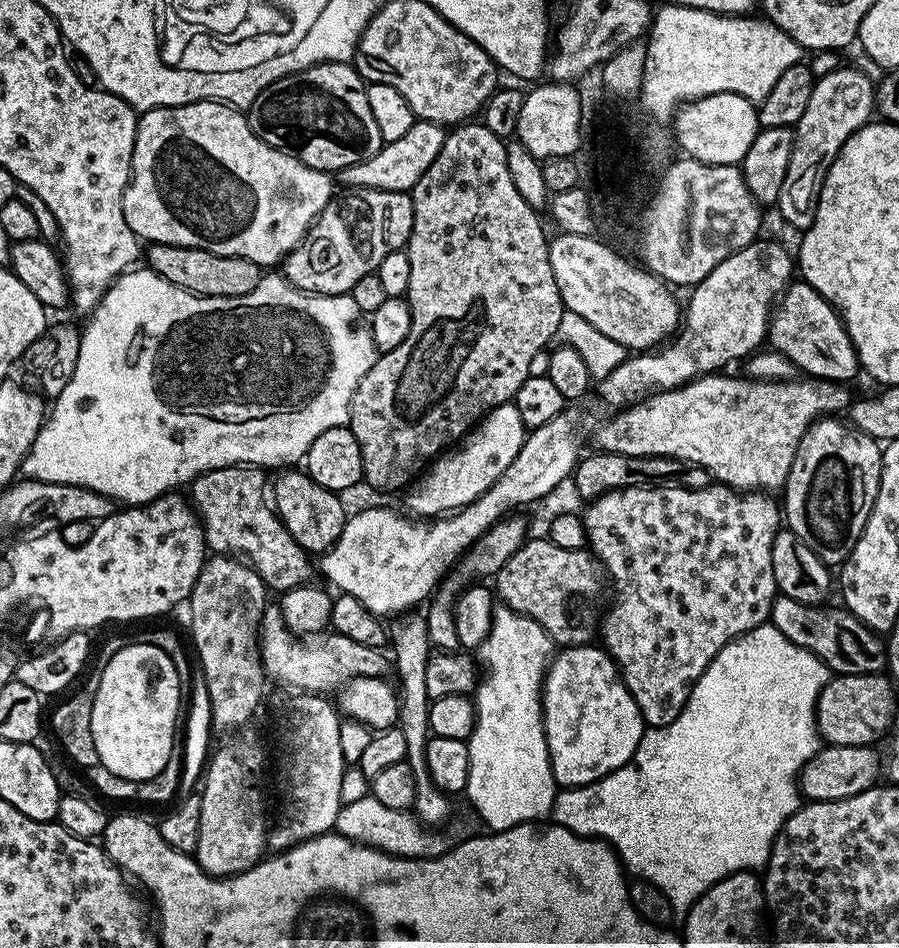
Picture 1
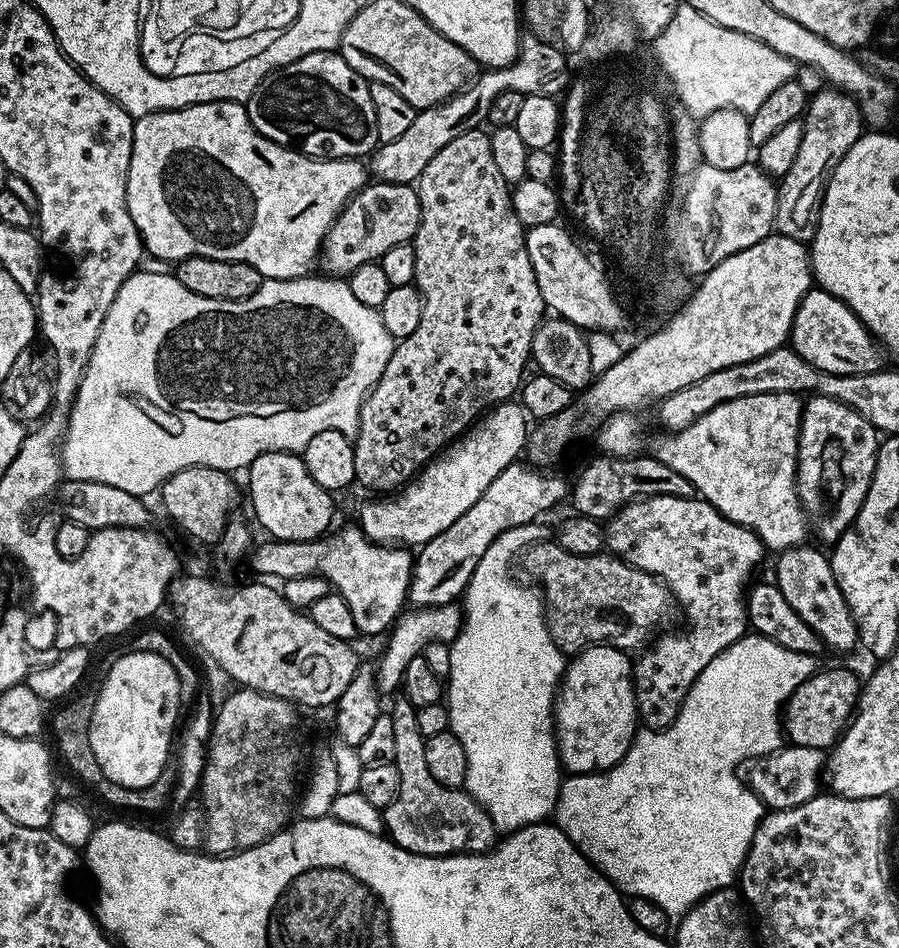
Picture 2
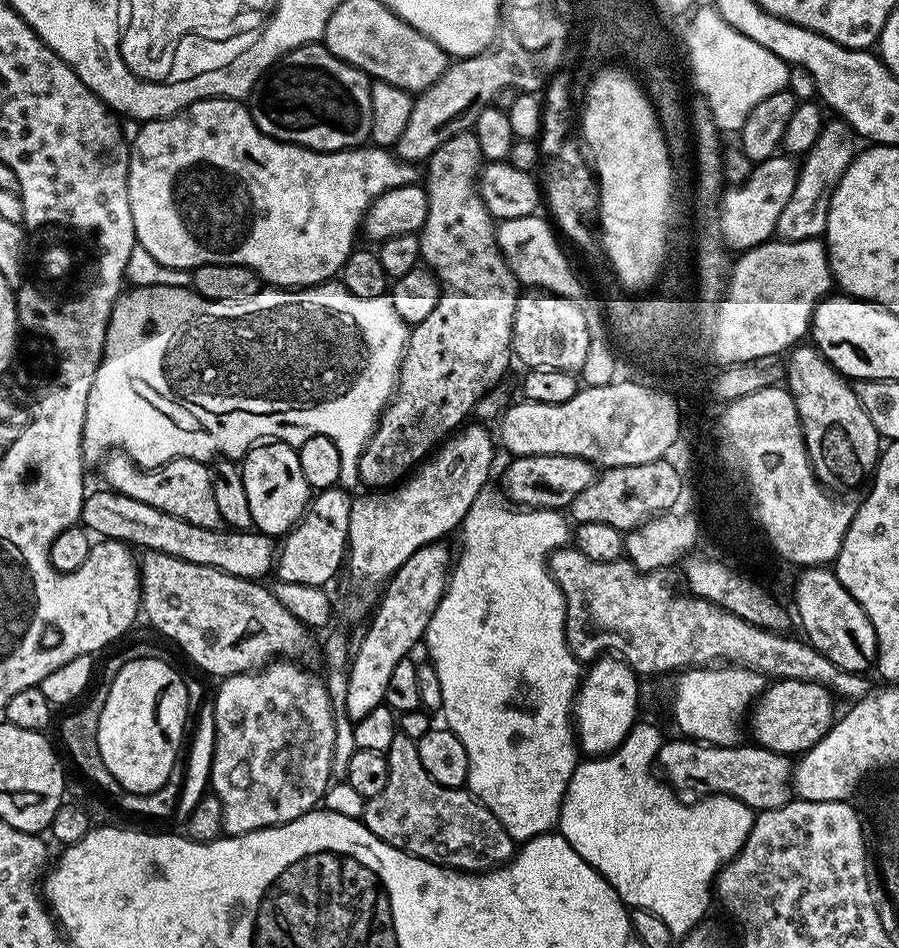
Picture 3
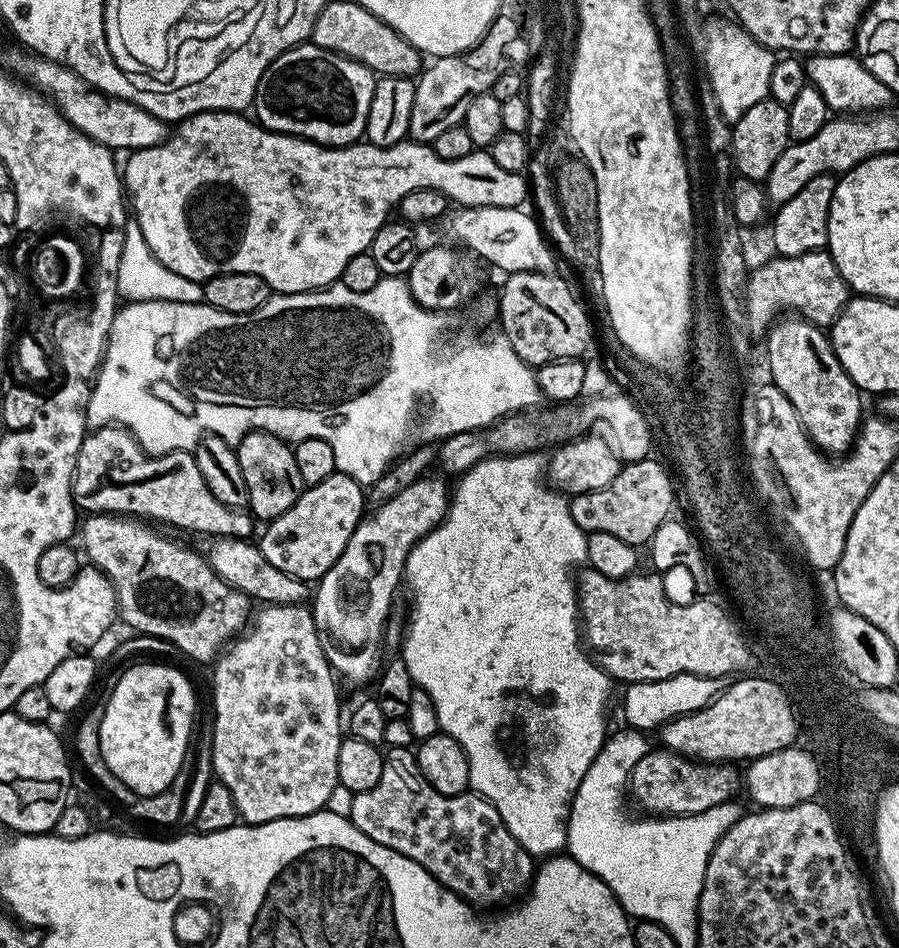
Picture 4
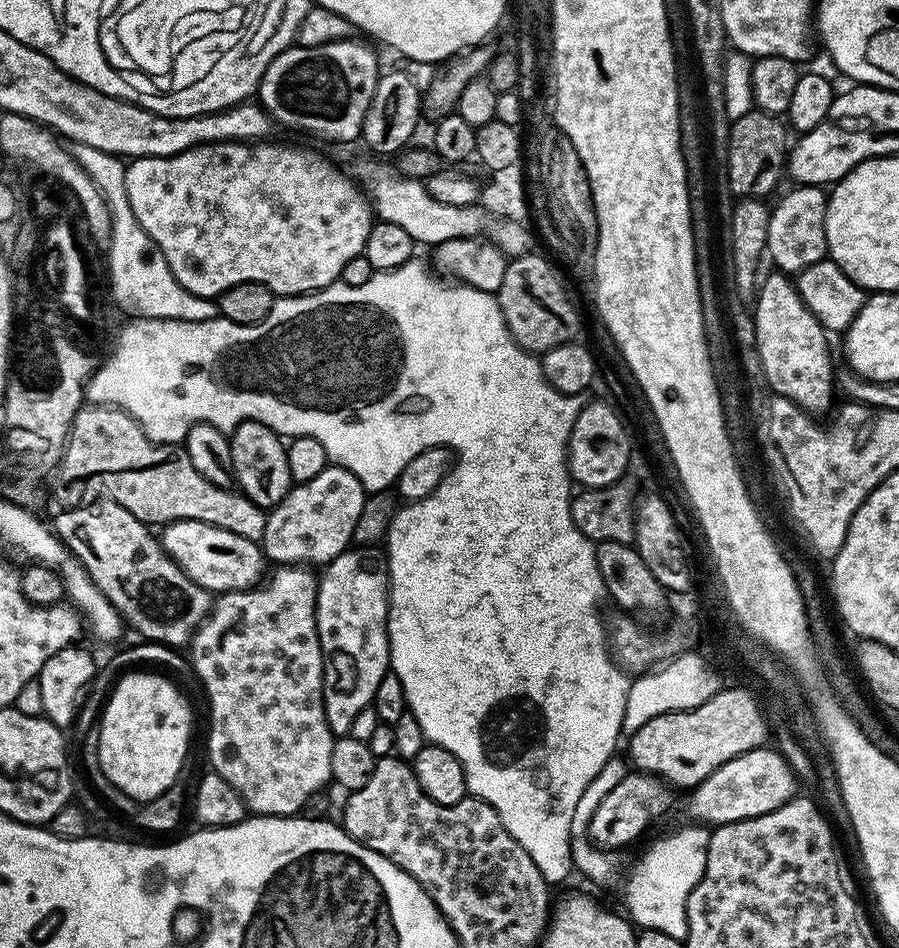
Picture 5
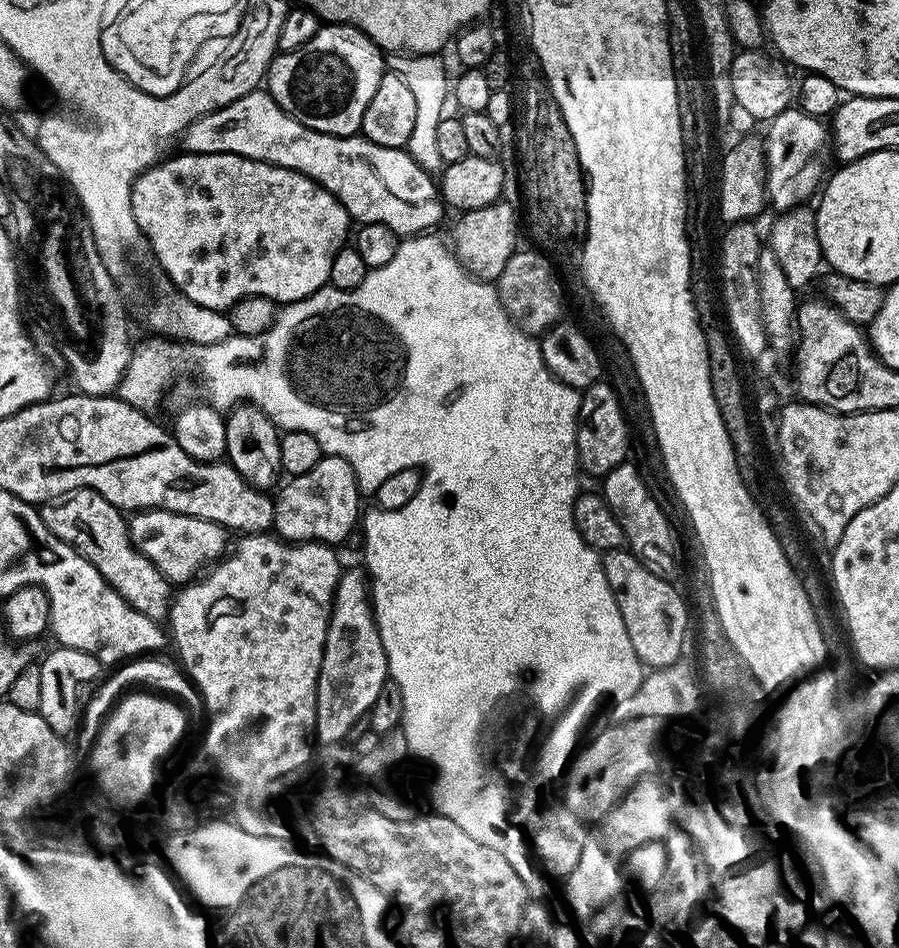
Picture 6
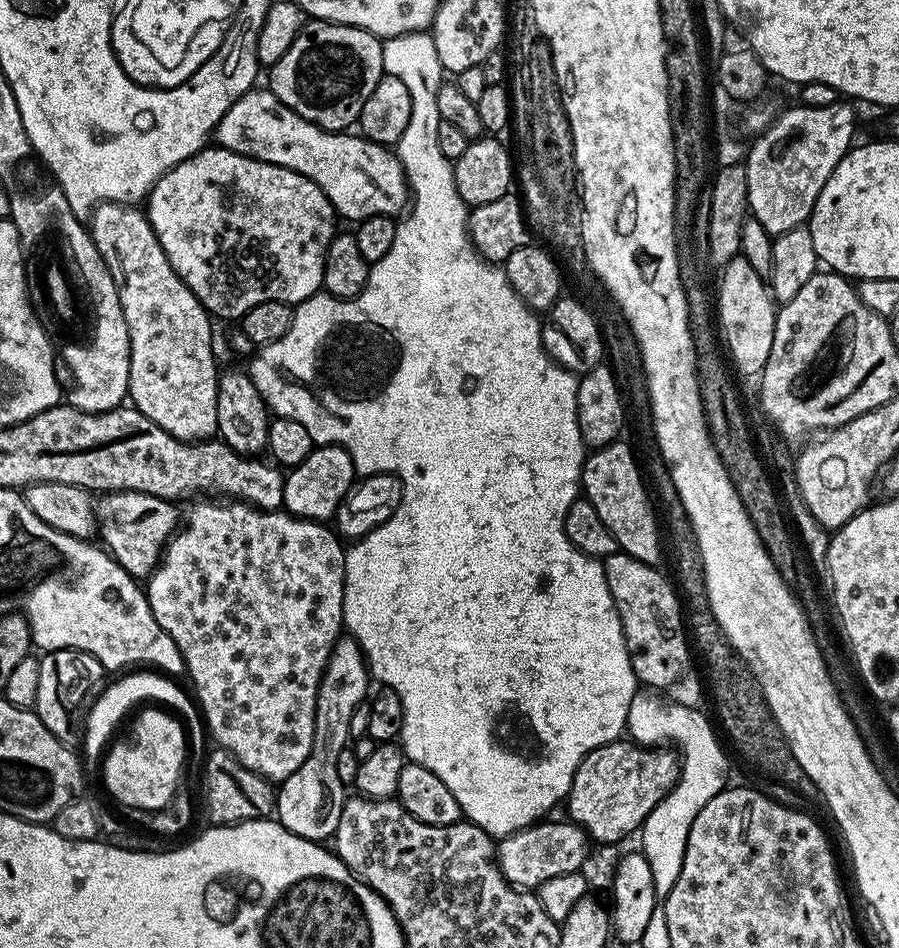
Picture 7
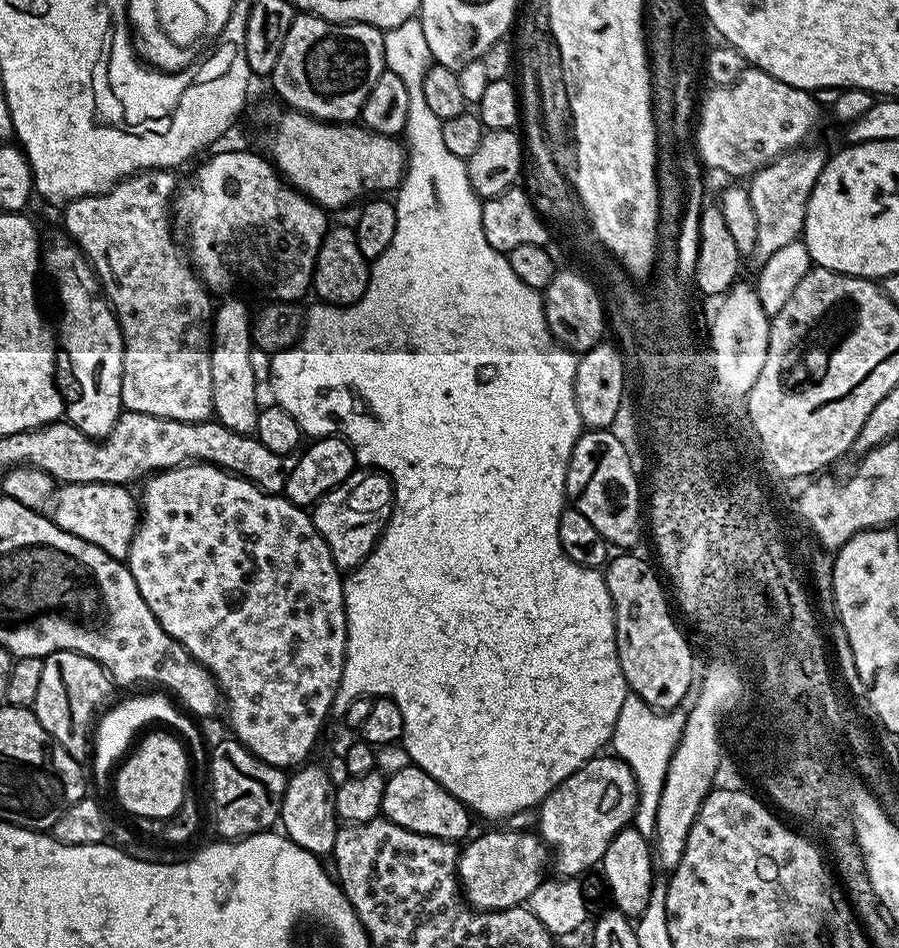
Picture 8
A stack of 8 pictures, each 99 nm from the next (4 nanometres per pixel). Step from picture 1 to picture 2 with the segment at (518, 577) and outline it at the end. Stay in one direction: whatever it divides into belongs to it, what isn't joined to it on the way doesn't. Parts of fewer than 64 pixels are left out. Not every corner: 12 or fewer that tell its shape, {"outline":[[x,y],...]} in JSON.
{"outline":[[558,543],[523,553],[565,654],[647,645],[672,620],[658,576]]}

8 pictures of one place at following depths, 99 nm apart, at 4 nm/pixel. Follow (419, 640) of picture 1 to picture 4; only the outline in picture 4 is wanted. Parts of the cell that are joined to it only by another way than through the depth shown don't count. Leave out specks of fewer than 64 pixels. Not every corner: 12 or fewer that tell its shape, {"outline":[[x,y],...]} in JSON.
{"outline":[[384,752],[350,819],[473,906],[532,883],[534,858],[483,798],[438,794]]}

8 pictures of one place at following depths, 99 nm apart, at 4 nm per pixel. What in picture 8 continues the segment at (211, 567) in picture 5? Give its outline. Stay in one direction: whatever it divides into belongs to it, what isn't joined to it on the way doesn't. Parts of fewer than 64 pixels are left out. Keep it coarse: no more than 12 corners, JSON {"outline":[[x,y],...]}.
{"outline":[[61,483],[50,518],[127,561],[141,509],[123,484]]}

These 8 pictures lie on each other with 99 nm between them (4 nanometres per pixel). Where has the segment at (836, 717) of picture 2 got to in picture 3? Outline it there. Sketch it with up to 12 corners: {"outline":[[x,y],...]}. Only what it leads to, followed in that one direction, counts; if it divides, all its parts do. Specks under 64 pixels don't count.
{"outline":[[777,679],[750,709],[755,743],[803,754],[832,729],[833,693]]}

